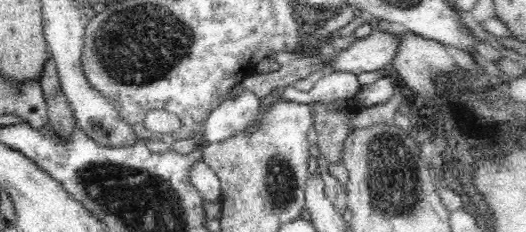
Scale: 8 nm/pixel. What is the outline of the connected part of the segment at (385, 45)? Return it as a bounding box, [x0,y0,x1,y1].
[332,30,401,74]

